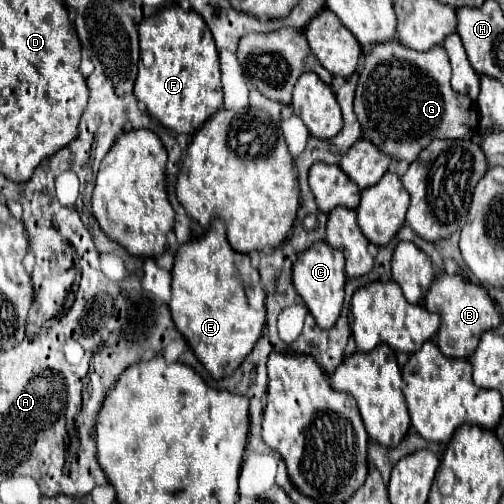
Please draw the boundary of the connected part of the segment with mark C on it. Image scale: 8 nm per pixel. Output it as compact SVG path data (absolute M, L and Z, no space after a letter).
M315 242L307 250L303 250L297 256L297 262L293 264L293 286L295 286L297 294L305 300L309 312L313 314L315 322L321 328L331 328L341 314L343 286L345 286L345 280L347 280L343 262L345 260L343 260L343 254L339 250L331 248L325 242Z

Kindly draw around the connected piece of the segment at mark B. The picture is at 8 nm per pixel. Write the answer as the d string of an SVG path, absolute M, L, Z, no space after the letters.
M447 272L437 274L423 300L423 306L429 312L435 312L441 316L437 346L441 348L443 354L447 354L451 358L469 358L479 344L479 336L485 330L493 330L501 324L501 318L495 310L493 300L489 298L487 290L483 286L471 284L467 278L463 278L459 274L447 274Z

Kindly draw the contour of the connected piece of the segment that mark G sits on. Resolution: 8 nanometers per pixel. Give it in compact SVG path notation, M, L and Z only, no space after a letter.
M391 40L387 44L375 44L363 60L363 72L359 74L353 106L363 128L363 136L369 138L381 152L385 152L393 160L397 162L405 160L409 164L435 138L447 138L447 140L473 138L479 122L479 114L473 102L467 98L459 98L459 94L451 90L449 58L441 44L433 46L429 52L409 50L397 40Z

